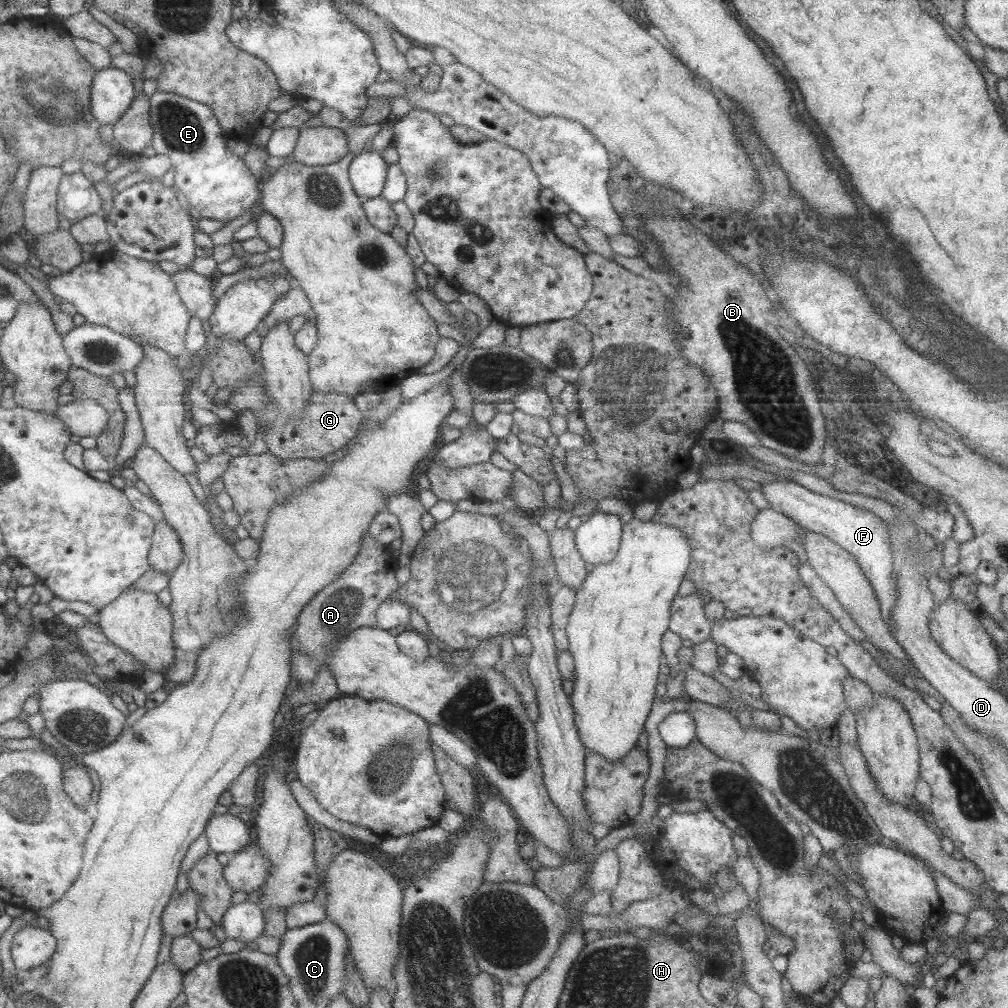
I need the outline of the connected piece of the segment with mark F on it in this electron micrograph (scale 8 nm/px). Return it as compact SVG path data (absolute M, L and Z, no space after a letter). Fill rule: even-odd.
M781 479L761 483L760 486L760 492L772 510L789 516L791 520L802 528L822 534L822 536L835 542L835 544L853 556L863 575L867 578L873 594L876 595L881 616L887 626L889 626L892 634L890 610L897 591L895 591L895 573L893 573L892 569L891 540L889 539L889 531L887 531L887 522L877 518L873 512L861 510L838 499L819 495L793 481Z

